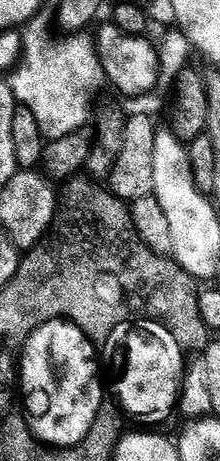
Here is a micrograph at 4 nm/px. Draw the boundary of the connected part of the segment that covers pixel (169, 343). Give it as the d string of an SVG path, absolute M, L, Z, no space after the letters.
M131 330L127 336L127 357L123 360L123 373L115 384L118 407L128 417L140 420L143 426L159 426L176 411L179 393L183 386L185 363L183 364L184 345L177 343L172 336L159 330Z

